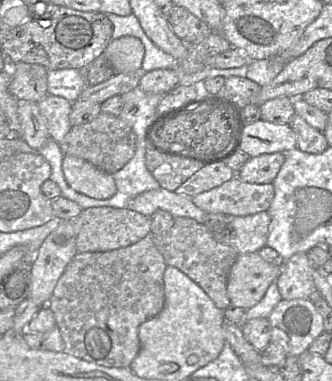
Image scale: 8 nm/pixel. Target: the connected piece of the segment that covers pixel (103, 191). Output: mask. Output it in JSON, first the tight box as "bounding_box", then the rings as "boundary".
{"bounding_box":[62,155,116,199],"boundary":[[[64,155],[62,170],[66,182],[79,193],[96,199],[105,199],[116,192],[112,175],[82,158]]]}

